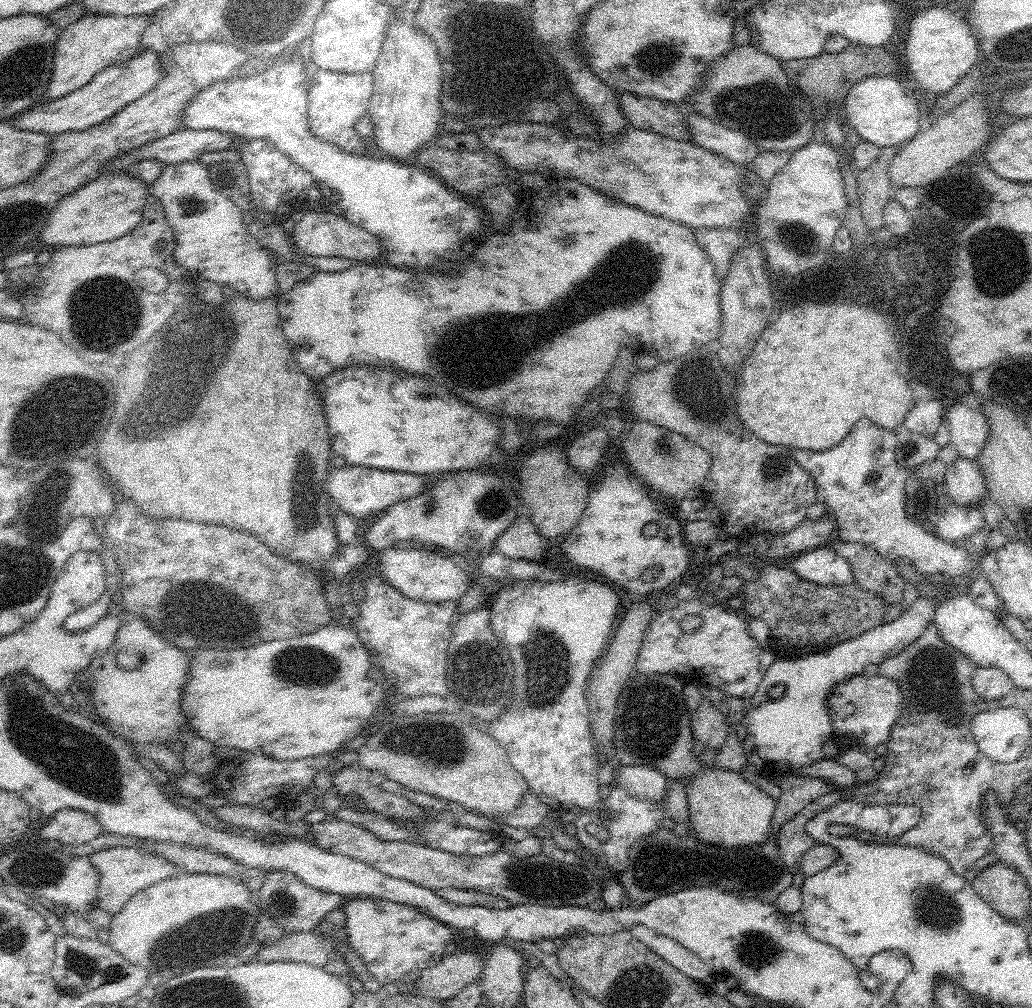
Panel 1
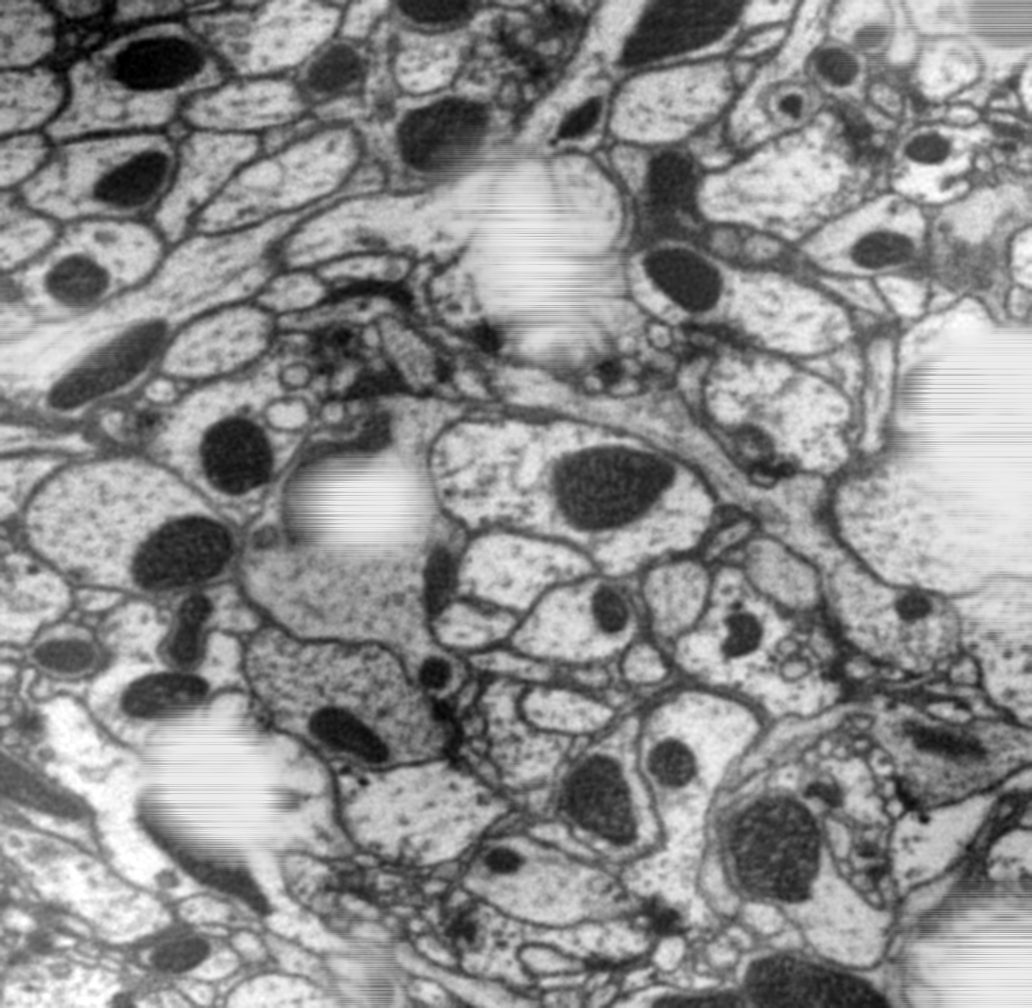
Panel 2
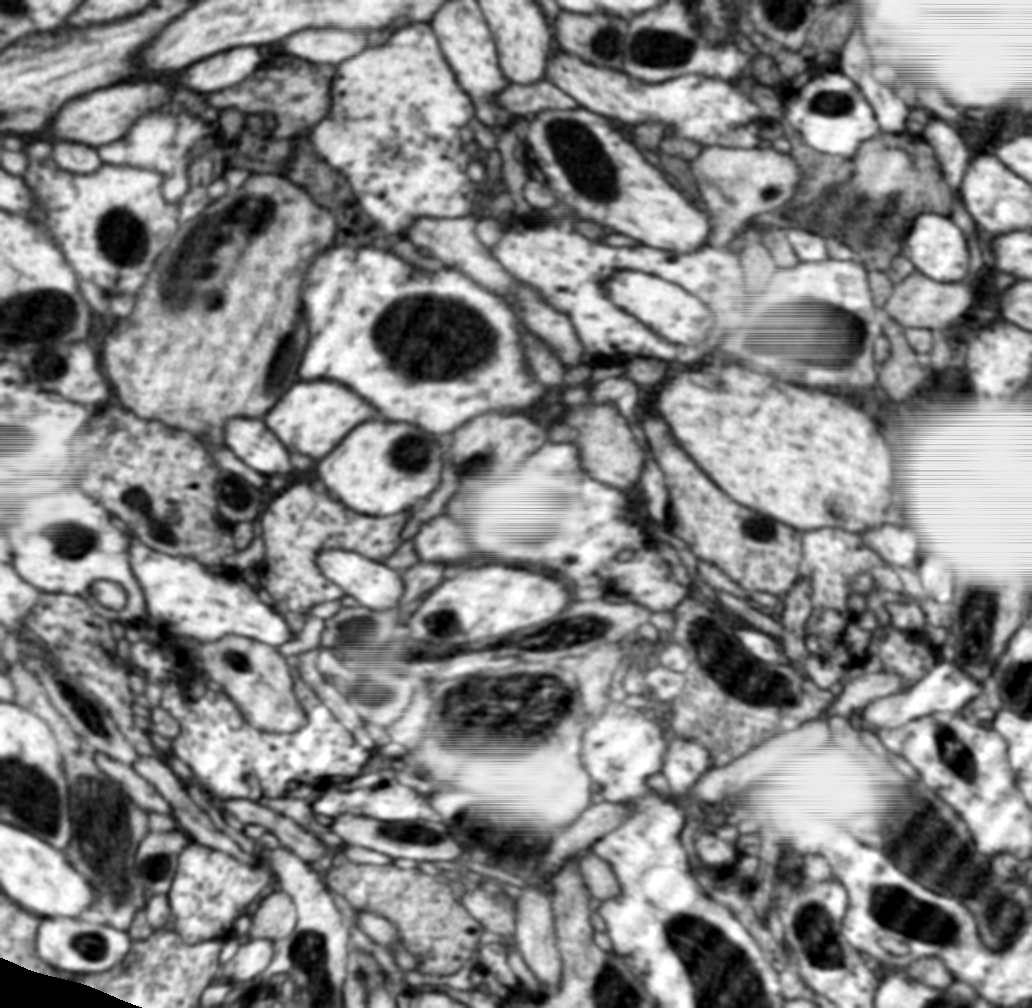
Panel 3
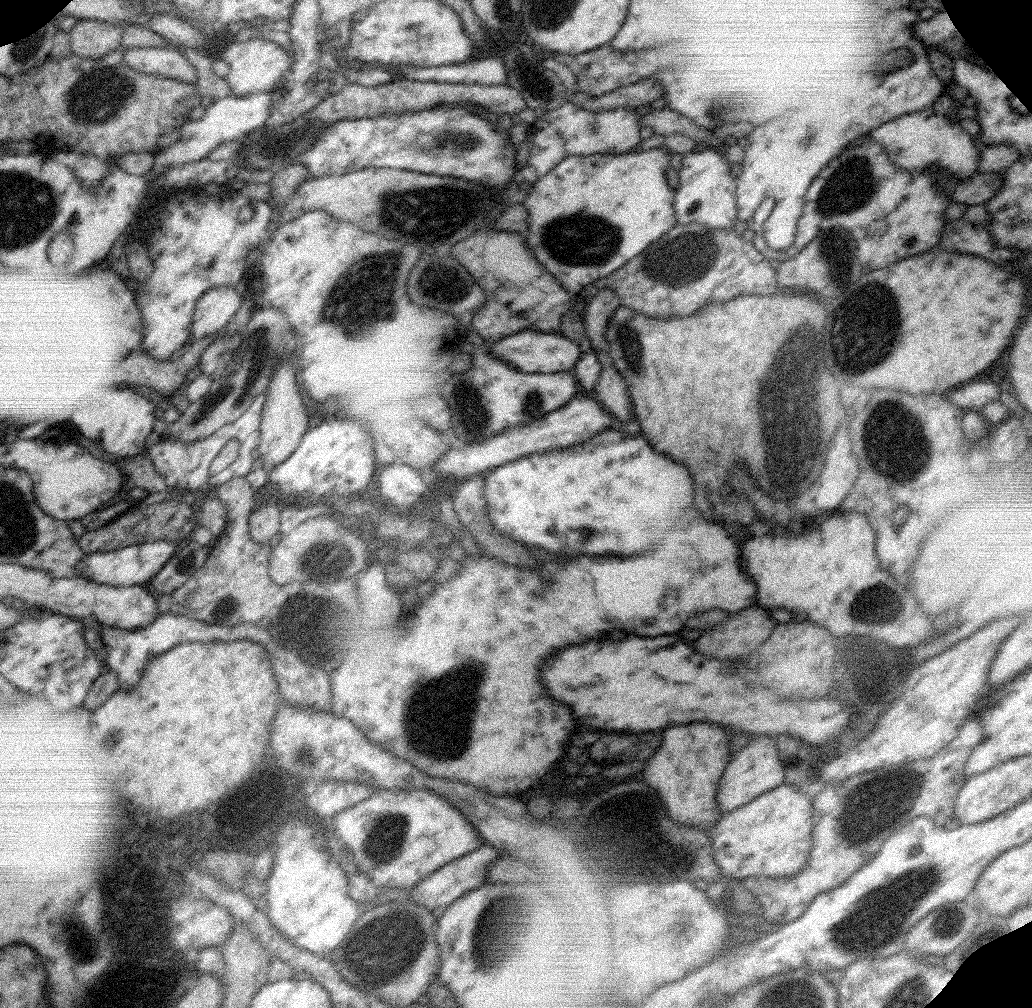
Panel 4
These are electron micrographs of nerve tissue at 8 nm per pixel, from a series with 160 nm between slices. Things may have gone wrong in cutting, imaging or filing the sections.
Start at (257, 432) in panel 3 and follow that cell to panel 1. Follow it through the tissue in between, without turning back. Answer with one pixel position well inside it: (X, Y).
(356, 492)

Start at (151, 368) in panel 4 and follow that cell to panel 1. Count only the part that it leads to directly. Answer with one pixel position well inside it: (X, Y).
(709, 727)

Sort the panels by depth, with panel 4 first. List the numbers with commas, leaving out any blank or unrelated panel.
4, 1, 2, 3

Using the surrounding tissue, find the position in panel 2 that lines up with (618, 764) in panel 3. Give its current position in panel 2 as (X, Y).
(873, 875)

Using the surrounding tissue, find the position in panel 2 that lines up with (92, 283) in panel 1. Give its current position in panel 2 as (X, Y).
(221, 416)

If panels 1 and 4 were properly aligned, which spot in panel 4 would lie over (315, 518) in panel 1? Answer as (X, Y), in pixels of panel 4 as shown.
(628, 372)

